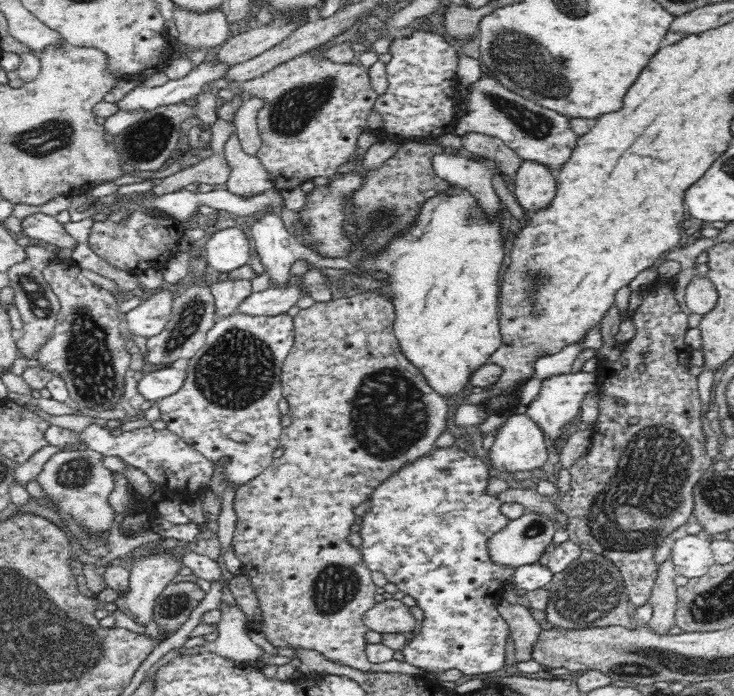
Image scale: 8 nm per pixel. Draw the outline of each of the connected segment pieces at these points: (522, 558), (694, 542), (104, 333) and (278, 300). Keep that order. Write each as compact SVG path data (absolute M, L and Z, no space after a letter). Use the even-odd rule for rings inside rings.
M525 513L520 518L510 521L502 530L492 535L487 542L488 554L494 564L518 568L534 564L540 560L546 546L554 538L555 523L546 514Z
M703 533L671 541L671 561L680 576L698 580L715 562L711 538Z
M56 258L44 268L42 274L50 288L60 301L60 312L58 312L58 322L54 326L52 338L40 348L36 350L36 354L32 358L38 359L39 366L42 370L57 371L64 379L66 388L70 393L70 397L79 409L90 408L98 412L115 409L120 405L120 398L125 393L126 371L130 366L130 353L128 353L127 343L120 337L120 321L124 318L124 314L119 311L118 301L114 294L91 280L88 280L81 271L78 264L66 262L60 258Z
M288 284L285 287L269 287L260 292L252 292L246 296L238 308L238 312L250 314L250 316L278 316L284 314L292 308L308 293L306 286L302 284L301 289L298 285Z

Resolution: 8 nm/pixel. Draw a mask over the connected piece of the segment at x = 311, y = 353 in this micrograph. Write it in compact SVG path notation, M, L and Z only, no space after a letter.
M377 290L364 291L350 297L343 297L328 302L316 302L306 309L300 309L293 317L295 330L295 341L290 354L285 358L282 365L281 382L284 411L292 419L287 427L282 429L281 448L284 455L272 461L262 474L258 474L252 480L238 485L234 499L234 511L236 512L236 528L231 546L233 546L236 558L241 562L241 574L245 574L250 579L250 584L259 600L261 623L249 623L248 629L253 632L263 632L266 640L272 646L305 649L322 654L332 662L339 662L342 666L349 666L356 670L374 671L387 669L390 673L403 673L421 676L423 671L411 664L404 662L388 662L383 667L372 664L366 655L366 632L369 628L362 622L362 616L374 608L377 602L376 584L372 581L370 569L366 567L362 553L358 547L353 546L348 539L352 533L352 524L358 522L359 518L352 512L363 502L368 500L370 492L382 484L390 474L398 472L402 466L410 464L412 460L418 460L422 456L430 454L436 448L436 440L446 432L446 421L448 420L448 404L446 398L435 392L430 386L425 376L420 373L416 365L406 358L400 351L400 343L393 331L395 319L395 308L389 296L384 296Z

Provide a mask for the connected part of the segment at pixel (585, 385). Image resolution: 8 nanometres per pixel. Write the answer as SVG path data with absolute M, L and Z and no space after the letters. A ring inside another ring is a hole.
M579 372L551 376L543 381L538 397L528 406L526 414L541 428L545 437L552 439L552 441L560 441L564 436L564 426L579 416L578 412L581 412L582 402L584 402L586 395L596 388L596 374Z

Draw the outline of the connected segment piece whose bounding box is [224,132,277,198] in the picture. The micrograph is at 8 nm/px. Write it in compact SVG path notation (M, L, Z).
M233 132L224 145L225 158L230 165L226 190L240 198L252 198L266 190L277 190L274 179L257 155L244 152L237 134Z

